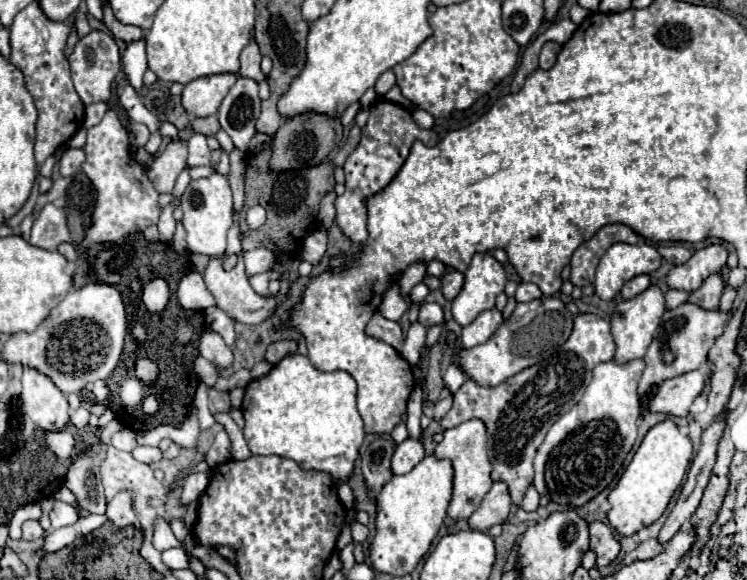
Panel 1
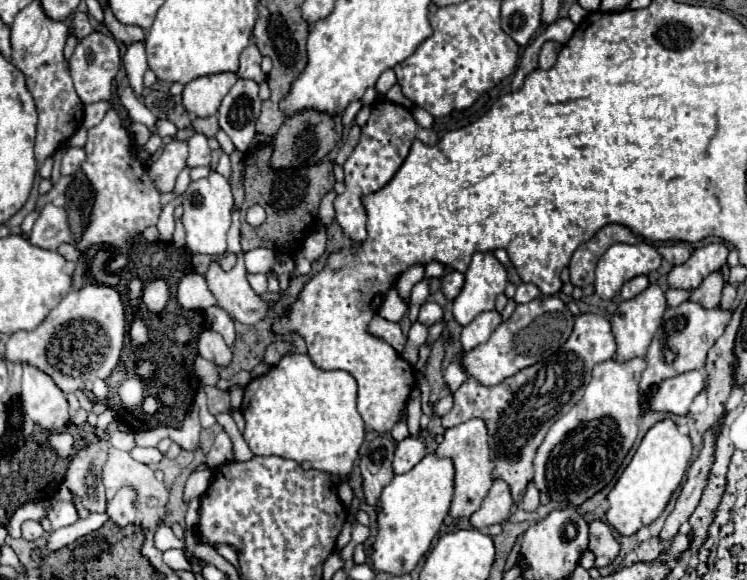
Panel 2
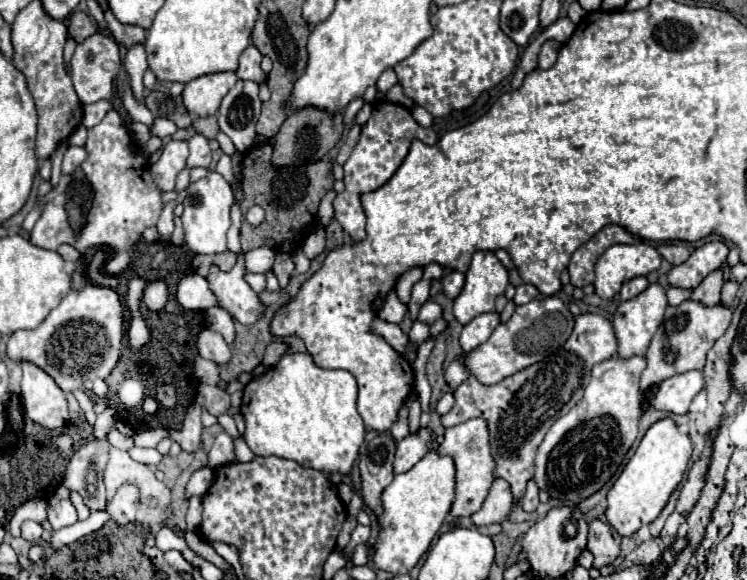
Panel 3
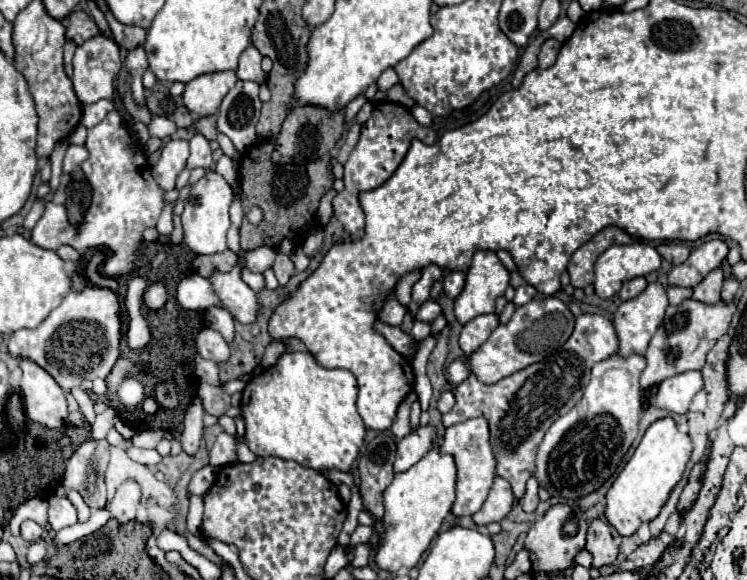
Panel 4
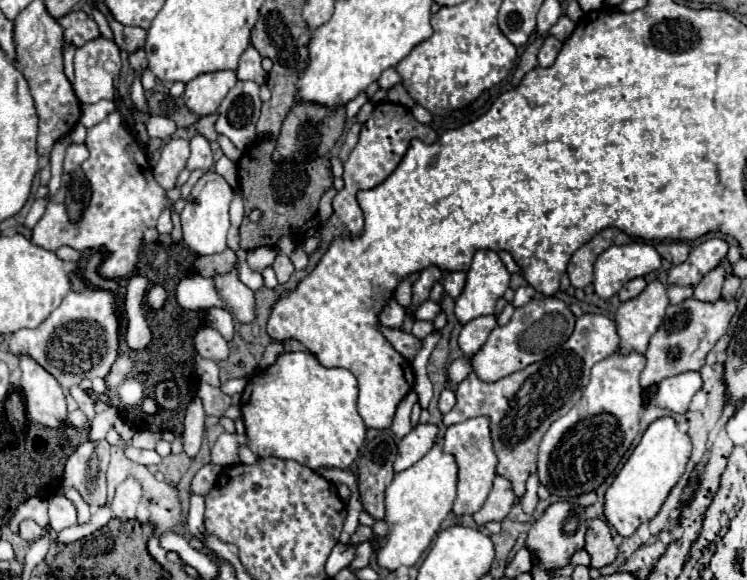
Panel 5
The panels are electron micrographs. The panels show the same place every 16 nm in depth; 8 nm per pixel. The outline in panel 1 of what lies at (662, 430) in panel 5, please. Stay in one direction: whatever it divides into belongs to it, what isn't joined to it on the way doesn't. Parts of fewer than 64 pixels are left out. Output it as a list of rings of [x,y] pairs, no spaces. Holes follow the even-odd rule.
[[[672,420],[656,424],[642,440],[630,466],[622,474],[618,486],[610,492],[610,512],[608,520],[622,536],[632,536],[644,526],[656,522],[672,500],[672,494],[682,484],[682,478],[692,460],[692,442],[684,436]]]

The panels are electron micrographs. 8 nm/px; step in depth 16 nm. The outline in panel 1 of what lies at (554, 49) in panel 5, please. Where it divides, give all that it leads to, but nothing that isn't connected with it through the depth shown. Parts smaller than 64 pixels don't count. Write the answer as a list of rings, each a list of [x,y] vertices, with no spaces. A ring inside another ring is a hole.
[[[546,42],[542,52],[540,52],[540,68],[542,70],[550,70],[554,64],[556,64],[556,58],[558,58],[558,52],[560,52],[560,44],[558,42]]]

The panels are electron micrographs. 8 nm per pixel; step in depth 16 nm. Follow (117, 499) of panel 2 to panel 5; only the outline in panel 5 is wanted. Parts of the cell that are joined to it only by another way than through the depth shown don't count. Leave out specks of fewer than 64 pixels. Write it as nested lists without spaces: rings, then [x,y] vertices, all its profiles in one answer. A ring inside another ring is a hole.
[[[128,478],[124,484],[120,484],[116,488],[114,500],[110,502],[110,510],[114,512],[114,518],[118,518],[122,522],[136,518],[136,508],[138,508],[140,496],[142,496],[142,488],[136,480]]]

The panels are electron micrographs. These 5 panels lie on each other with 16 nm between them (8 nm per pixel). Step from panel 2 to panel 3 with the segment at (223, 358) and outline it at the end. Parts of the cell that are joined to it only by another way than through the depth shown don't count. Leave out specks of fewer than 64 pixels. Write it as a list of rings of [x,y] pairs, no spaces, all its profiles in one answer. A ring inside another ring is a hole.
[[[202,330],[202,332],[198,334],[196,344],[198,344],[198,354],[200,354],[202,358],[206,358],[206,360],[216,362],[216,364],[228,364],[230,358],[232,358],[228,344],[226,344],[224,338],[222,338],[218,332],[214,332],[214,330]]]

